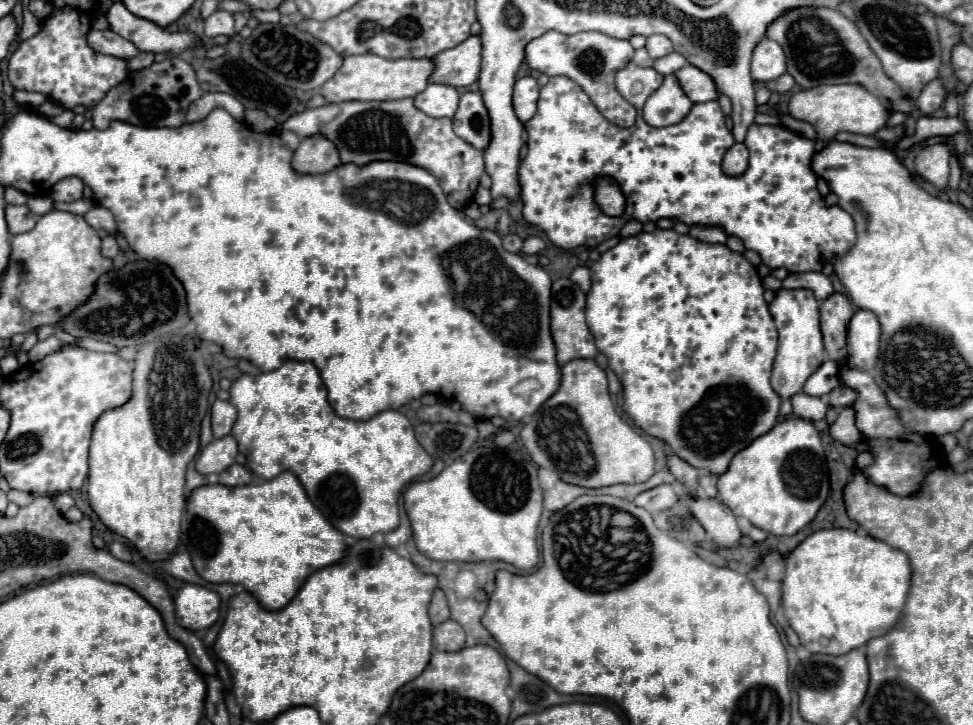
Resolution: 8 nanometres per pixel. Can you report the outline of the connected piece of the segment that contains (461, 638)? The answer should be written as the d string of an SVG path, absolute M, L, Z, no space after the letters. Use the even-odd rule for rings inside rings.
M444 621L434 627L434 649L436 651L460 651L464 647L466 635L460 623Z

